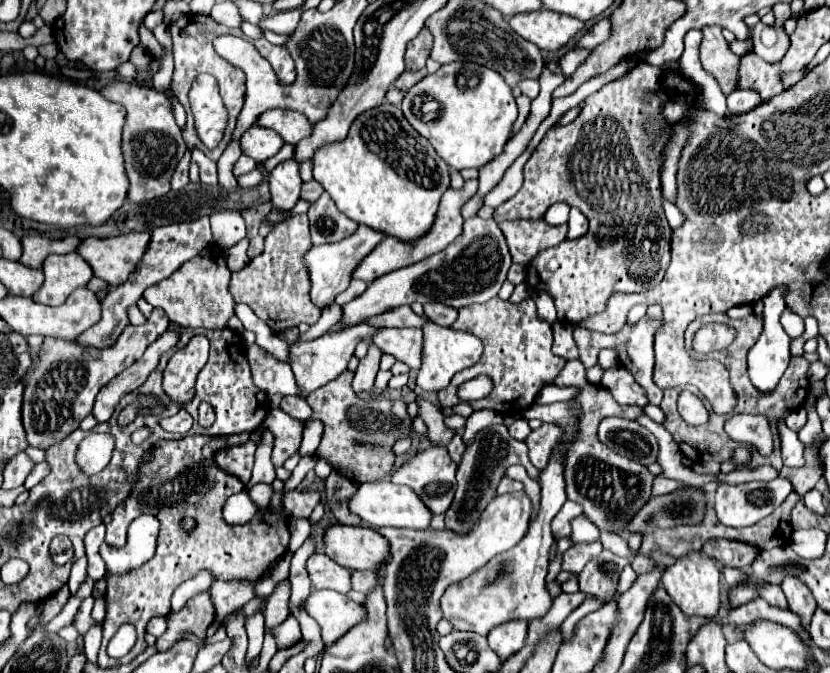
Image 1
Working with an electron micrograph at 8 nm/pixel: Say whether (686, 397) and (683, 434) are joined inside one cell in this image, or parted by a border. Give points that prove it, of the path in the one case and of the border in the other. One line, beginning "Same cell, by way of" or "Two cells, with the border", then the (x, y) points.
Two cells, with the border (683, 389), (677, 400), (677, 409), (687, 424), (694, 426), (707, 424), (711, 416), (709, 412)

